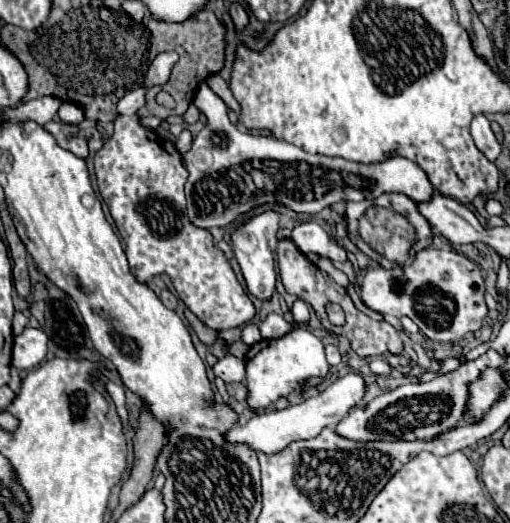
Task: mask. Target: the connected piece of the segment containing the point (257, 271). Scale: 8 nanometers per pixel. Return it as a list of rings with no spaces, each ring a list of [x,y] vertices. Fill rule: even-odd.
[[[264,211],[260,215],[254,215],[246,219],[242,225],[234,229],[230,235],[230,247],[234,251],[234,257],[242,269],[242,275],[246,279],[248,291],[266,301],[272,291],[276,289],[276,272],[275,272],[275,249],[278,244],[278,229],[280,229],[280,213],[276,211]]]

